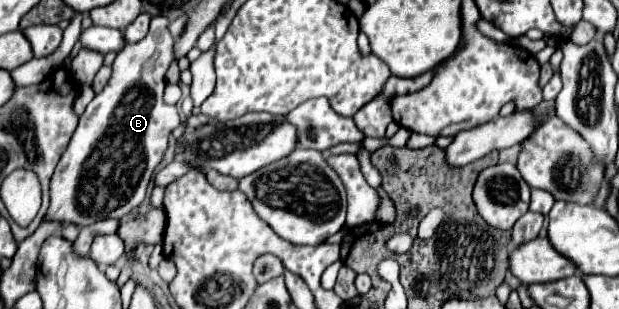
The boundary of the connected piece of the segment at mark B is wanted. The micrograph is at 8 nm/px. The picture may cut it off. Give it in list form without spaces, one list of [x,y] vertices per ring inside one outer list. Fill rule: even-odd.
[[[153,17],[149,25],[149,33],[145,39],[125,45],[119,51],[113,63],[113,75],[105,89],[95,95],[95,99],[87,105],[85,113],[79,119],[79,125],[63,153],[51,185],[49,195],[51,203],[43,217],[43,221],[59,221],[59,223],[73,223],[77,227],[93,225],[99,219],[121,219],[127,211],[133,211],[145,199],[147,185],[151,181],[153,169],[163,159],[167,149],[169,133],[181,125],[177,107],[167,105],[163,101],[165,89],[165,71],[173,61],[173,37],[169,33],[169,19],[167,17]]]

